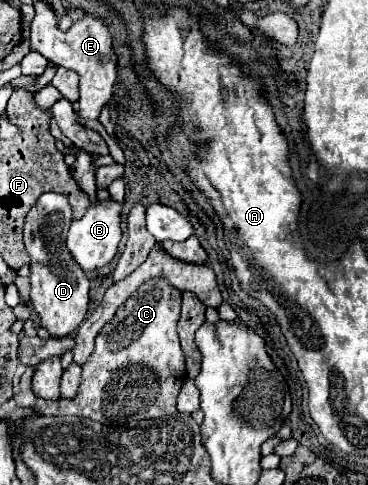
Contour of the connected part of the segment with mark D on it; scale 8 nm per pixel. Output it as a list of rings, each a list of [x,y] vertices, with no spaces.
[[[42,194],[24,222],[24,244],[30,256],[30,300],[50,336],[72,334],[86,316],[90,282],[66,248],[66,232],[72,224],[72,206],[64,194]]]

